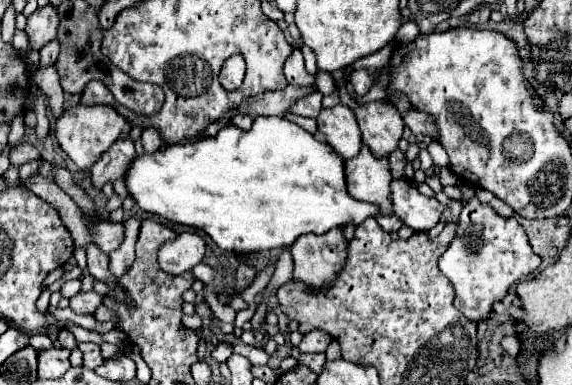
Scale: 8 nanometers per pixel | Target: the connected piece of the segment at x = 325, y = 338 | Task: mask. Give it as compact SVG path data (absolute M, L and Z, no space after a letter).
M311 331L299 343L301 353L323 353L331 343L331 335L325 331Z

